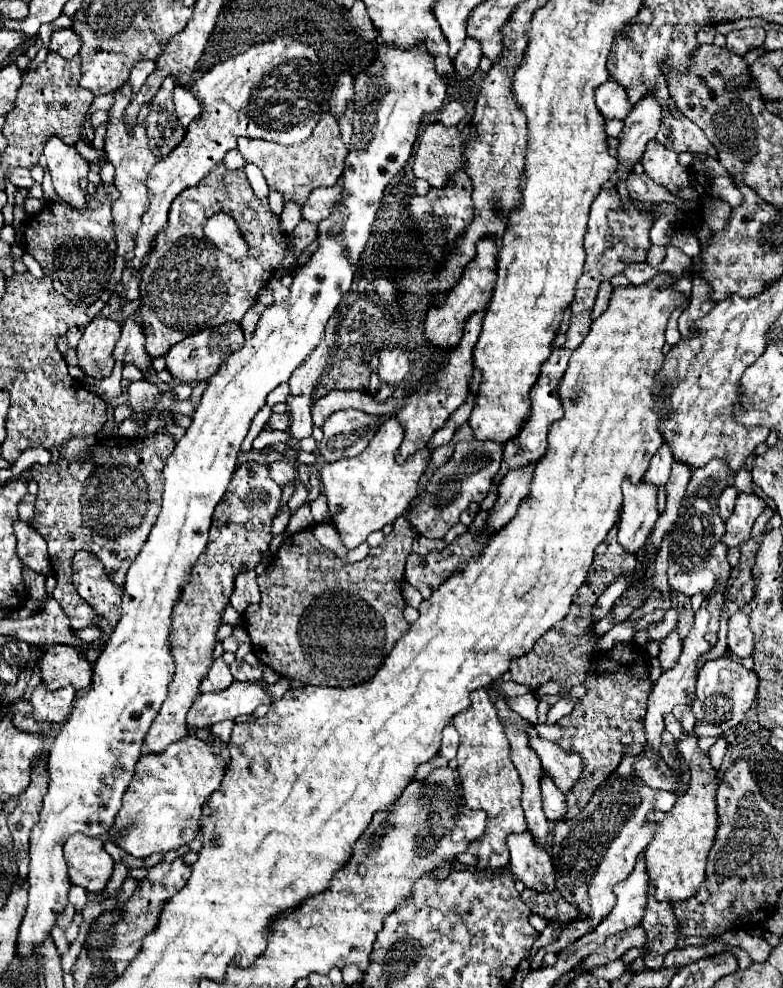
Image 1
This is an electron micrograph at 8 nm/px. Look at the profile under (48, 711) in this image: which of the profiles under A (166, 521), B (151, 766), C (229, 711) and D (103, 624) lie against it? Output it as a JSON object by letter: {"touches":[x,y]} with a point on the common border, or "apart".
{"A":{"touches":[71,710]},"B":"apart","C":"apart","D":"apart"}

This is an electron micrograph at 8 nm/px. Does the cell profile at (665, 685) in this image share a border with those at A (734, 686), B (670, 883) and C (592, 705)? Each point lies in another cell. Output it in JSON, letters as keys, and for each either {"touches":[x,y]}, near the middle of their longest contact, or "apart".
{"A":{"touches":[695,687]},"B":{"touches":[664,719]},"C":{"touches":[644,718]}}

